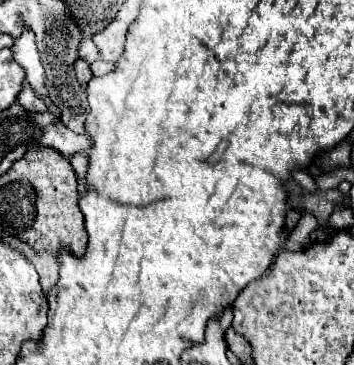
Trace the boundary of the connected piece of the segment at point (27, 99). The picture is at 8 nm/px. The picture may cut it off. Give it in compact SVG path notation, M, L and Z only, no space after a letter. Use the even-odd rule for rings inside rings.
M24 87L18 95L18 103L22 107L26 107L28 111L46 111L46 105L42 103L42 99L34 97L34 91L30 91L30 87Z

